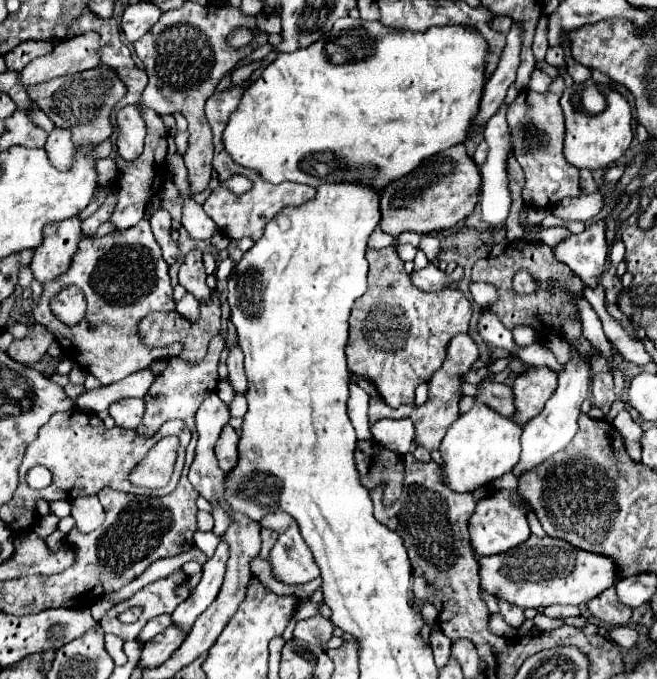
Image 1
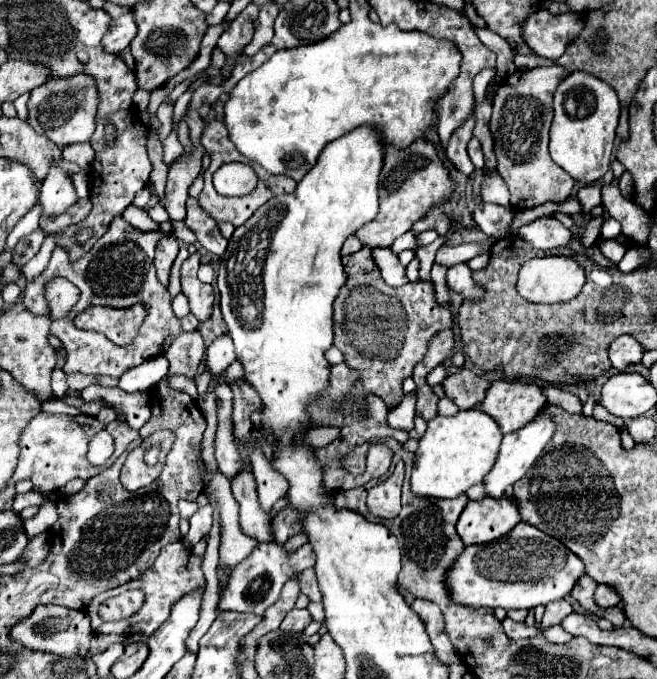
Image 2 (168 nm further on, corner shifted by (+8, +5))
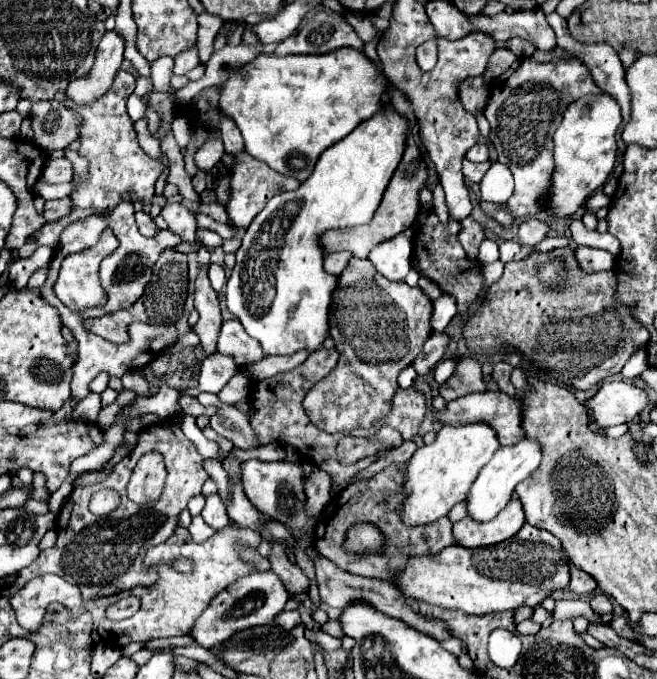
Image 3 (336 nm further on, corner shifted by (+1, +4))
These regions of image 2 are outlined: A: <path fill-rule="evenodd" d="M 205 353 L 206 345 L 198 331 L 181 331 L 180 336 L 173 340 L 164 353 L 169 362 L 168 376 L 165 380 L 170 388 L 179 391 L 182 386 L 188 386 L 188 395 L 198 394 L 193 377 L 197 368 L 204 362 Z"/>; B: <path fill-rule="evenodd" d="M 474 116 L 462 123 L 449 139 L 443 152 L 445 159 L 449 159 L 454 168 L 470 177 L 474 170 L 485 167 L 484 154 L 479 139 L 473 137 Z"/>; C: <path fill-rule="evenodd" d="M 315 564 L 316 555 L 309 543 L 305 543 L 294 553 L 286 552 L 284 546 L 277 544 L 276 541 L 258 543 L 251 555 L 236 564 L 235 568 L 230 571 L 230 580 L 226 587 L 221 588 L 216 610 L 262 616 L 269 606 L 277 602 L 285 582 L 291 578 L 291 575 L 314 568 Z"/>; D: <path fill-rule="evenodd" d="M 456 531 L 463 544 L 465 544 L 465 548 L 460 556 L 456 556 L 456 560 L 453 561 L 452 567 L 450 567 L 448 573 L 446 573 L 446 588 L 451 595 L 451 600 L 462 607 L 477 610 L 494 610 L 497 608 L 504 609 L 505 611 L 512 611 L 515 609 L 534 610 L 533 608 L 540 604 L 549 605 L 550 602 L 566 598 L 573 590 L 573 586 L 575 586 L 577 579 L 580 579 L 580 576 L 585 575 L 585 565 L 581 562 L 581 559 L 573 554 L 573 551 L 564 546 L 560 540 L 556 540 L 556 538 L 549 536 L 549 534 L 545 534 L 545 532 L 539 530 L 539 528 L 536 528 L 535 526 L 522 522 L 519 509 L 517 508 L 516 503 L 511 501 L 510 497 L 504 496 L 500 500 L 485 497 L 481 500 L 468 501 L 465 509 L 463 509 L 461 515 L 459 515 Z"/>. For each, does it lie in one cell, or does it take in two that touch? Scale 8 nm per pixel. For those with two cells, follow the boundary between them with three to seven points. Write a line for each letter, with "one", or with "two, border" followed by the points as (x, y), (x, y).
A: two, border (168, 375), (183, 373), (192, 379)
B: two, border (472, 137), (466, 143), (466, 152), (471, 163), (476, 168)
C: one
D: two, border (521, 522), (519, 521), (506, 533), (490, 541), (465, 546)

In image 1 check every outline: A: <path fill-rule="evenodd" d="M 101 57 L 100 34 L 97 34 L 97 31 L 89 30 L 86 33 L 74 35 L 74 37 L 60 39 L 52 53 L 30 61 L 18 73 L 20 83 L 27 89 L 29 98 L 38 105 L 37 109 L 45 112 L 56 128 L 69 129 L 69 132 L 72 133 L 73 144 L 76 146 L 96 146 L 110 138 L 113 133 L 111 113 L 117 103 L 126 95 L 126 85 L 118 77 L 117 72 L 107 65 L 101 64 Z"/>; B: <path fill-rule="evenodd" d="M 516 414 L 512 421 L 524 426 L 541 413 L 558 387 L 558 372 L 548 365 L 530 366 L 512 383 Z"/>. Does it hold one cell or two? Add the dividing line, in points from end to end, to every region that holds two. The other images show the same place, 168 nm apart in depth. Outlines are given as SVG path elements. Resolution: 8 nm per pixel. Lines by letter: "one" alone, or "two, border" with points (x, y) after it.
A: two, border (100, 64), (93, 68), (65, 74), (26, 88)
B: one

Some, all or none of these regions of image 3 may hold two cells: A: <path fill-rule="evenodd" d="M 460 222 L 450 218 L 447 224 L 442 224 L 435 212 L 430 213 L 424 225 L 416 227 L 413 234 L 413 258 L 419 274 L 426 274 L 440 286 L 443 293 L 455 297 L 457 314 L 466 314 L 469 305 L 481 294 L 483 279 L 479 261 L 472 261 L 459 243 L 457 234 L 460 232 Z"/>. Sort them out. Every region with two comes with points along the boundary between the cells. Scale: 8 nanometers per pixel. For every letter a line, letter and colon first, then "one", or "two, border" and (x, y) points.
A: one

